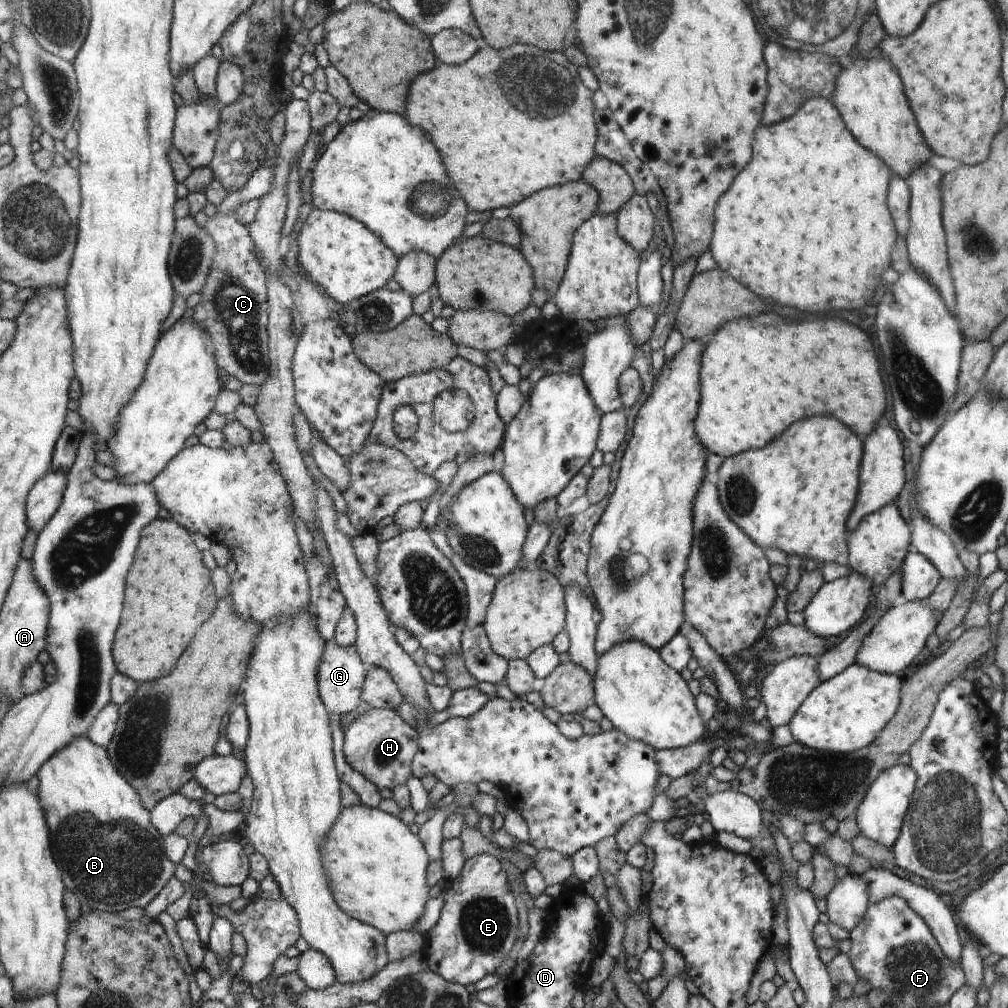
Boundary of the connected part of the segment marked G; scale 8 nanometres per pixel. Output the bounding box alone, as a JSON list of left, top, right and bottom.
[318,640,368,716]

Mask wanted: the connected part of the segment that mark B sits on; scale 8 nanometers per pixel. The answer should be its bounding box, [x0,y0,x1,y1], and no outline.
[38,736,176,912]

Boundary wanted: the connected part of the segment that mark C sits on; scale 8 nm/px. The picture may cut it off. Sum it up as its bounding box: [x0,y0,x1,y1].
[191,213,269,386]

